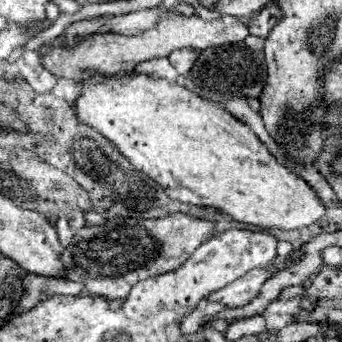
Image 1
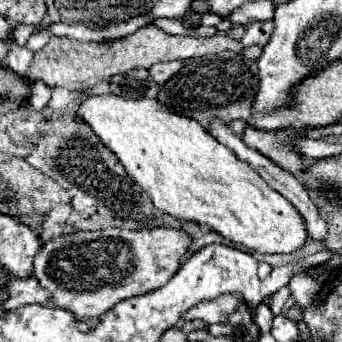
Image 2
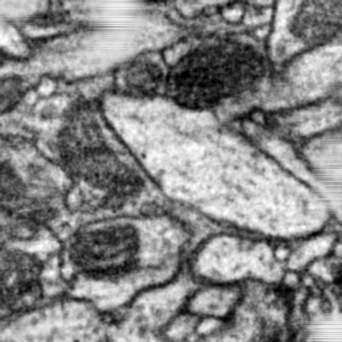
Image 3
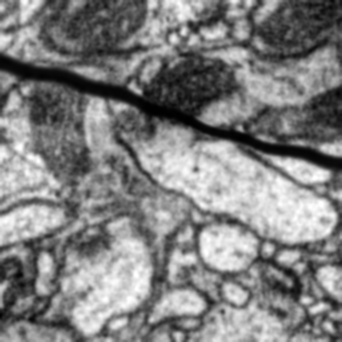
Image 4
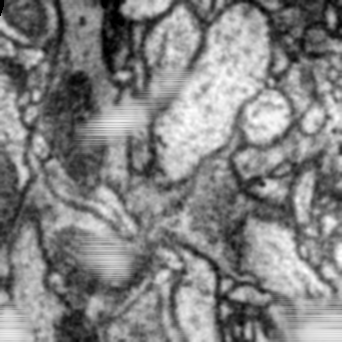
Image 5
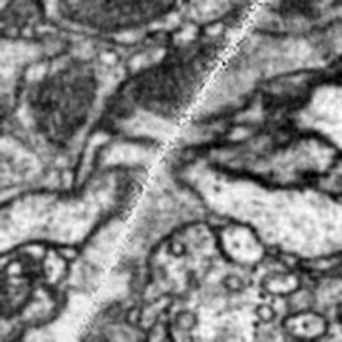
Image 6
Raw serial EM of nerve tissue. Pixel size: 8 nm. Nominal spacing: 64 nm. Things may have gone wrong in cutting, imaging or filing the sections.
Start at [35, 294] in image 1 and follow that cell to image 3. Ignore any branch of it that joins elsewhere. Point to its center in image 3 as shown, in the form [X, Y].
[53, 286]

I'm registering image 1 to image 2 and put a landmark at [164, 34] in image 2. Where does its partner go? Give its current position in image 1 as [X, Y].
[181, 16]

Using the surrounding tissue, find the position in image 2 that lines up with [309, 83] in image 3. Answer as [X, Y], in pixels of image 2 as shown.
[302, 106]

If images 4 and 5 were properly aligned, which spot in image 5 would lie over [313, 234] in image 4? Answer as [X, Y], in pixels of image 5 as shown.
[253, 33]

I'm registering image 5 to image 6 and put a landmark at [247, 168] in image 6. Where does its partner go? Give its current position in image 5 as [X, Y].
[174, 99]

